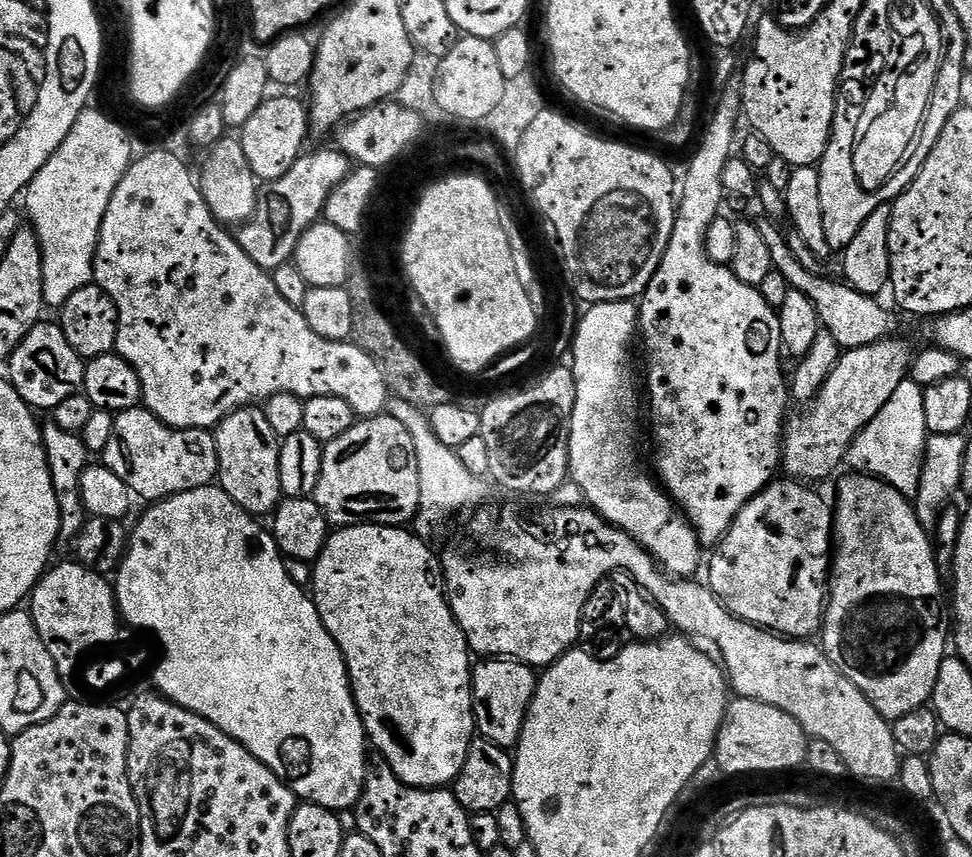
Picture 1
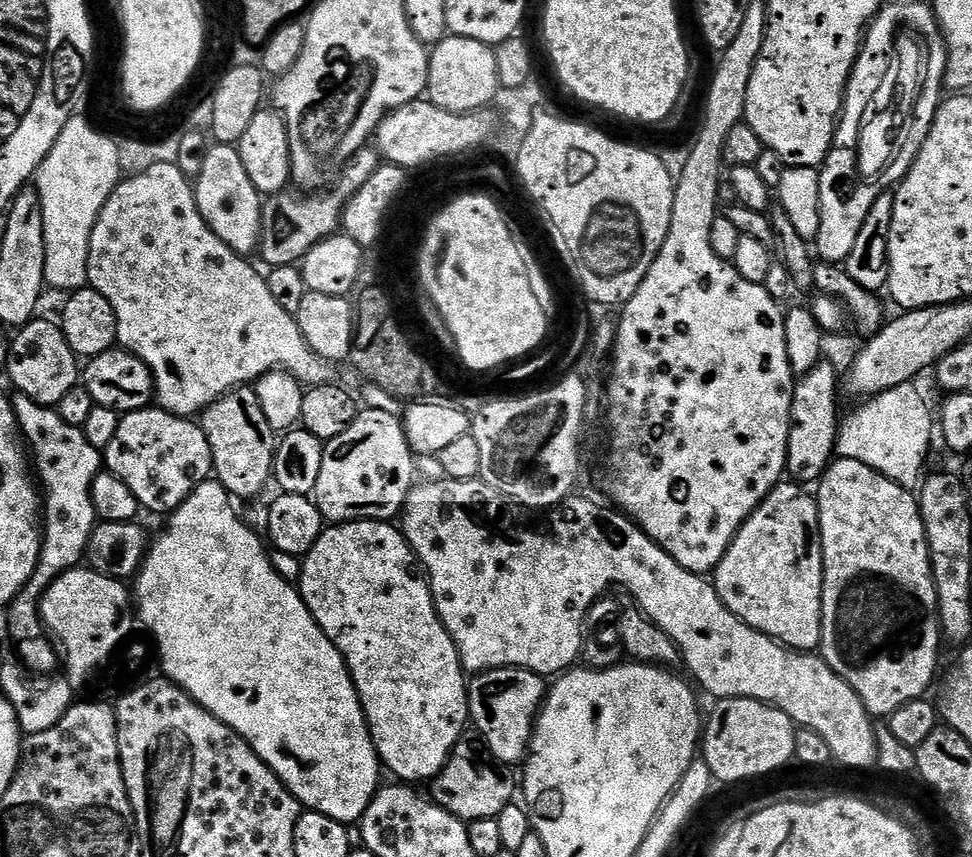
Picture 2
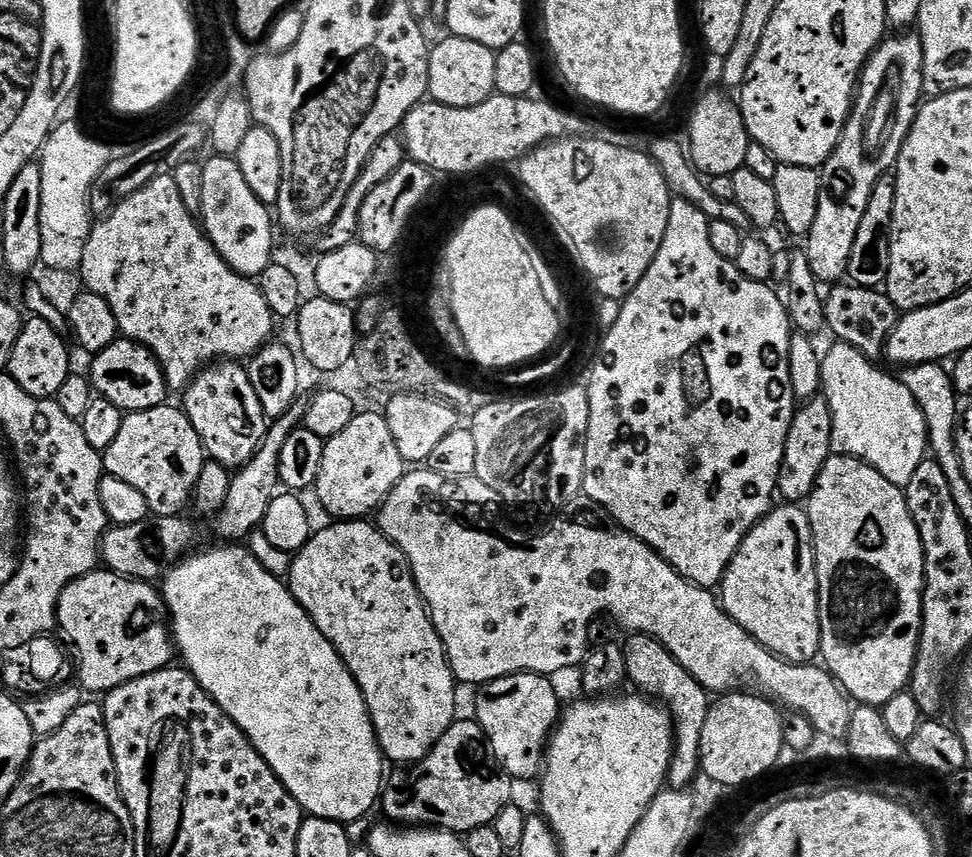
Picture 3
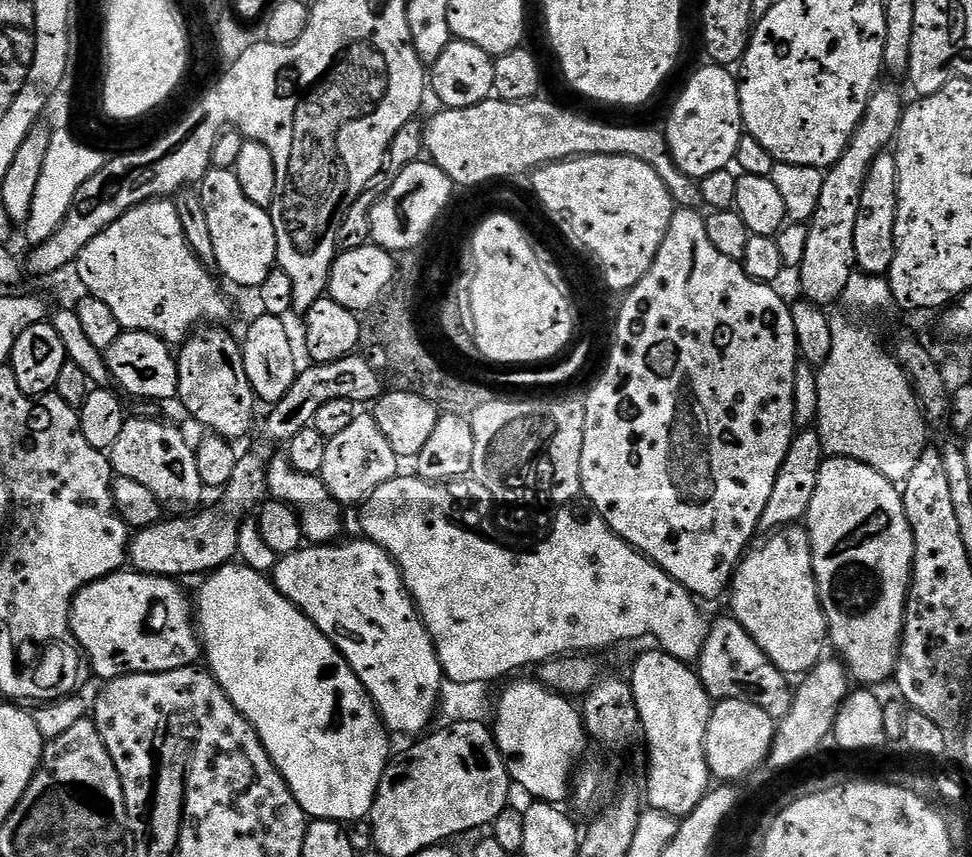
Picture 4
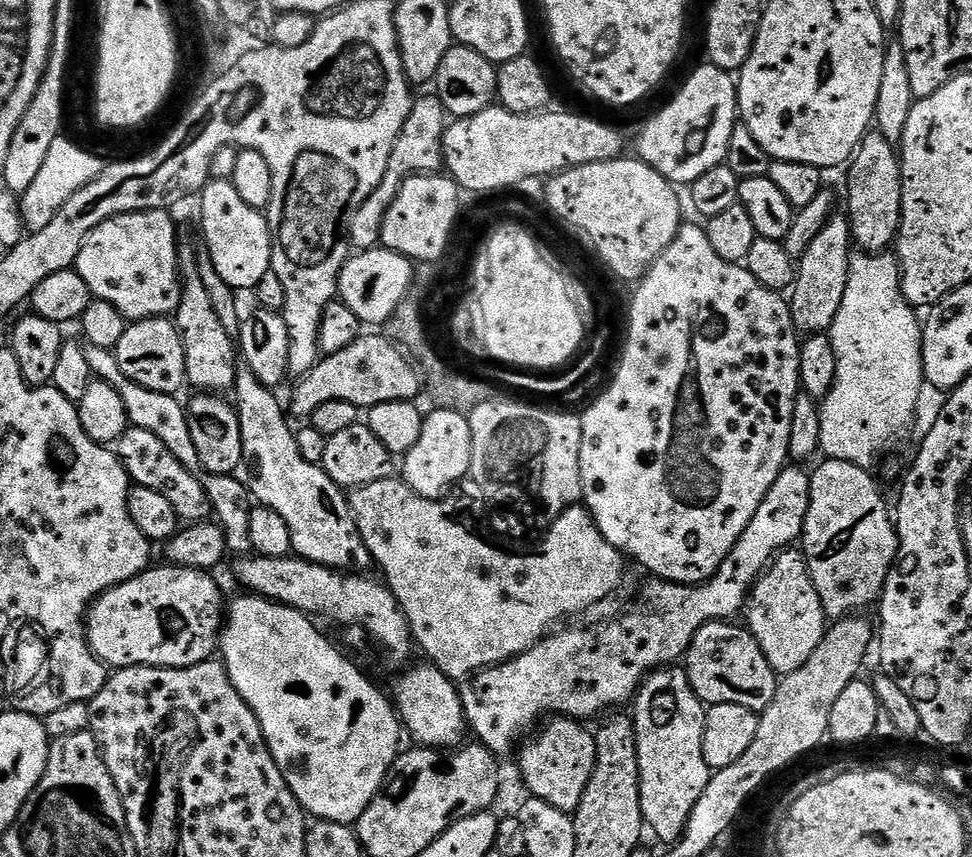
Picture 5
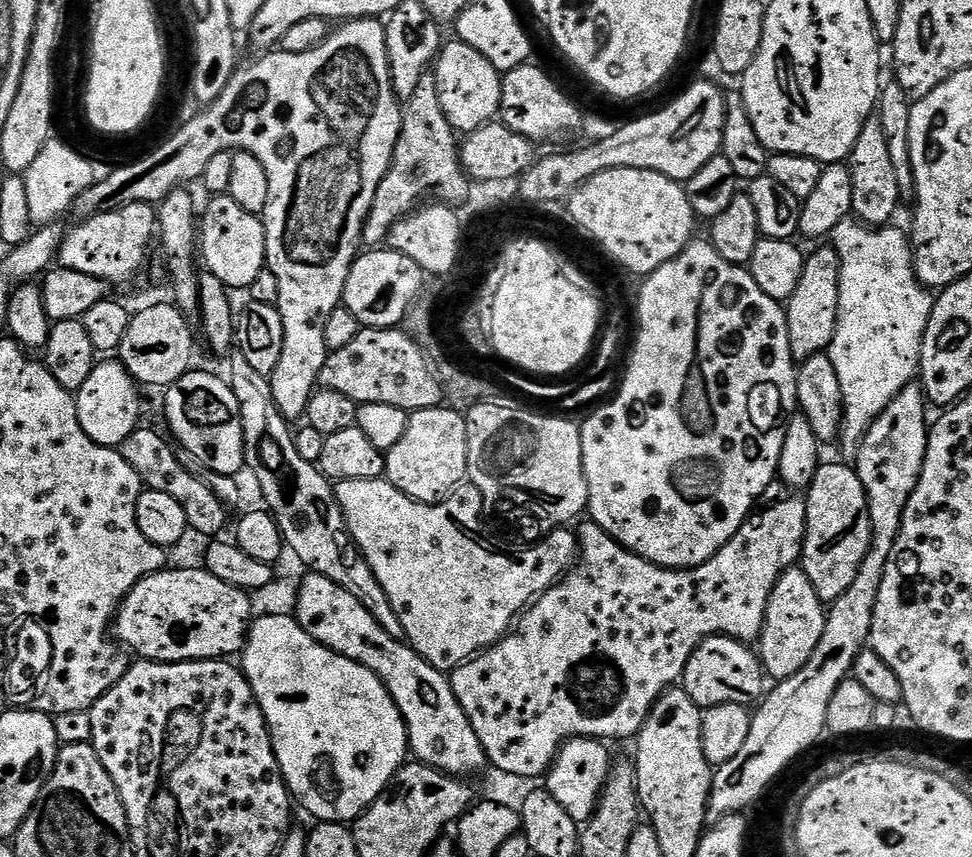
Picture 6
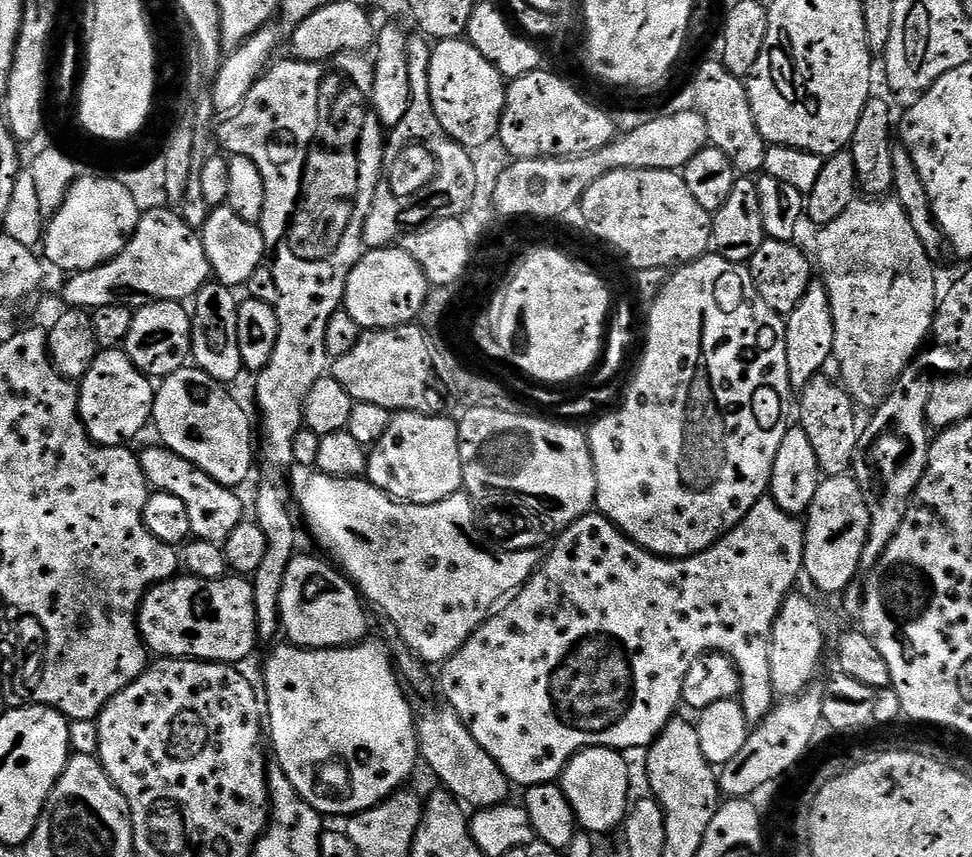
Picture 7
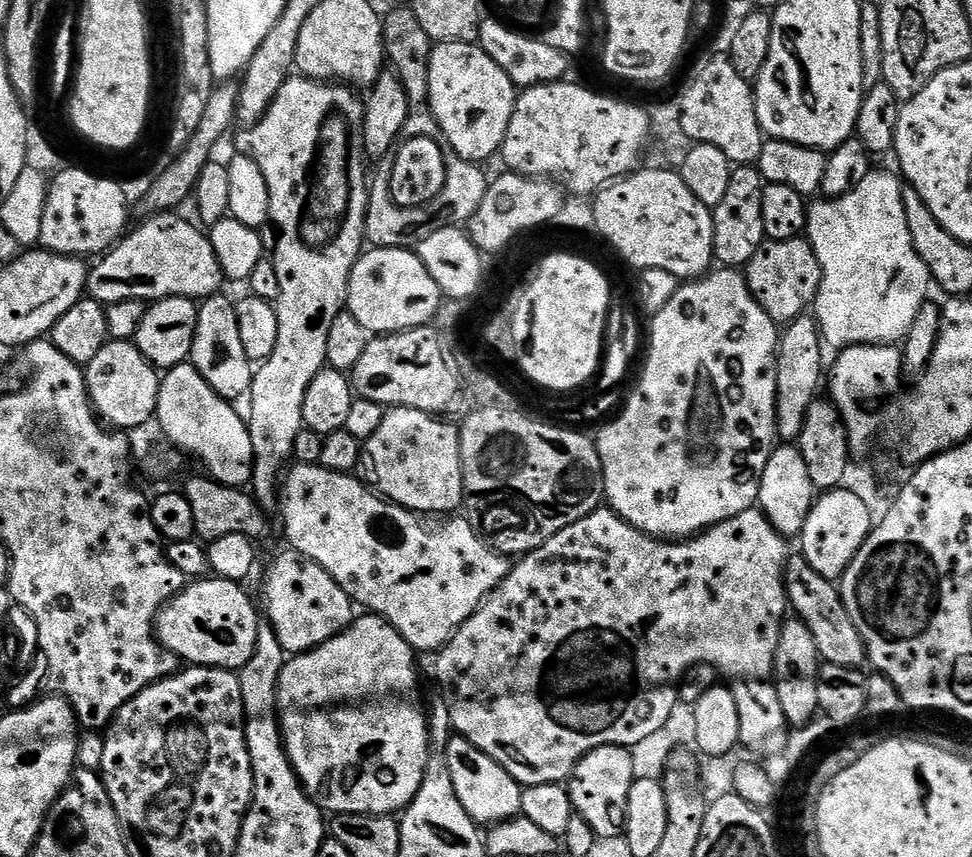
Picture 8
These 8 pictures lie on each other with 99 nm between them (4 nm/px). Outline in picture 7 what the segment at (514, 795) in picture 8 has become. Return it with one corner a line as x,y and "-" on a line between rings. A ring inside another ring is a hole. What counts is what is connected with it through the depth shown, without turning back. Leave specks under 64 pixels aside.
447,706
441,708
441,712
430,713
428,720
421,719
418,724
418,752
423,763
425,760
432,767
433,774
445,784
441,785
457,801
473,804
473,809
505,803
509,799
510,781
498,762
494,762
478,742
474,742
470,730
460,721
455,710

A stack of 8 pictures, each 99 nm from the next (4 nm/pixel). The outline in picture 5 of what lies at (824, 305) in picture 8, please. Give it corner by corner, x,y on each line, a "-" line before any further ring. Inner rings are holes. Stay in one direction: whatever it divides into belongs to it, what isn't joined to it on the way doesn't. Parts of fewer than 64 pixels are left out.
860,252
853,255
850,262
850,274
846,282
846,298
842,298
842,306
838,306
838,314
834,318
830,329
834,354
838,362
838,370
834,378
834,386
828,392
828,397
820,404
820,421
822,422
822,434
820,435
820,452
829,460
841,460
850,462
859,468
875,469
879,462
880,455
888,452
908,432
912,419
916,416
916,407
920,404
920,391
926,388
926,352
920,349
920,320
917,309
909,304
904,297
904,291
900,285
900,261
895,255
888,252

